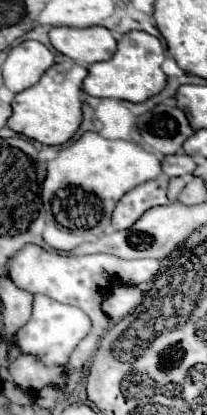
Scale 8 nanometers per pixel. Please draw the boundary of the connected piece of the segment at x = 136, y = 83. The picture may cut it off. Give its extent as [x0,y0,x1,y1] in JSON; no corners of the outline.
[84,31,166,103]

